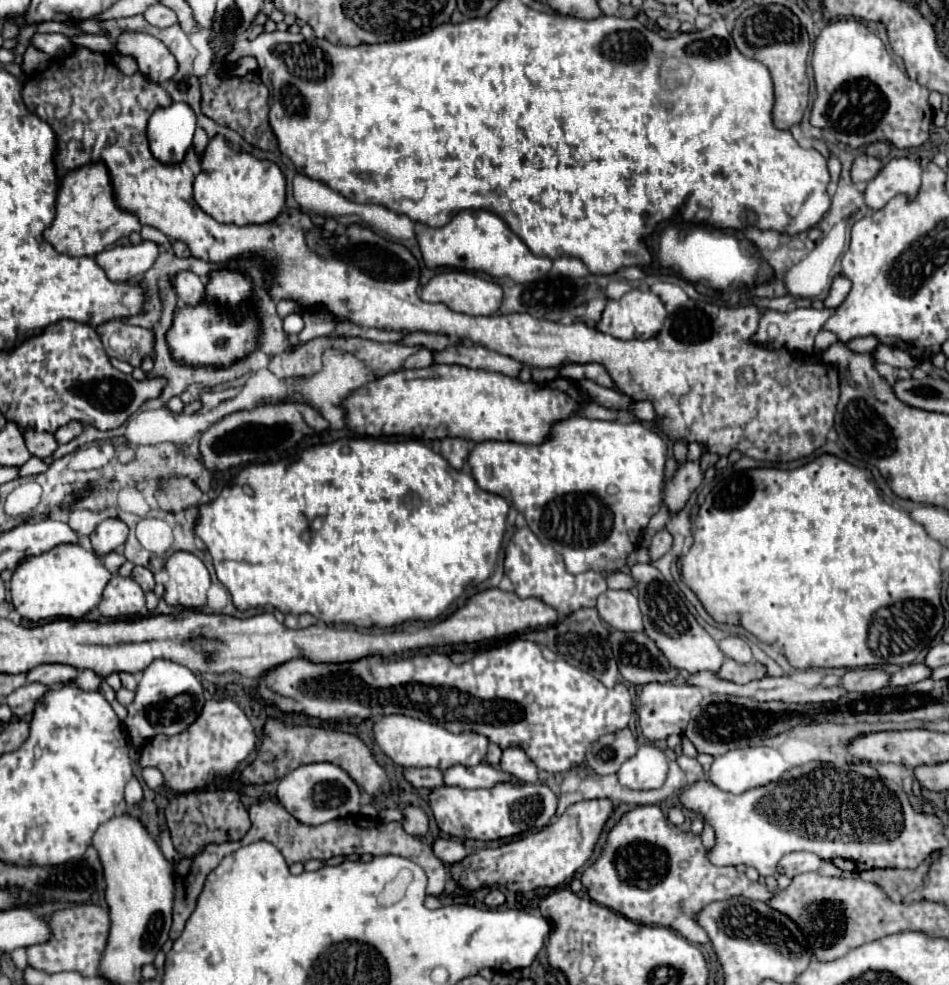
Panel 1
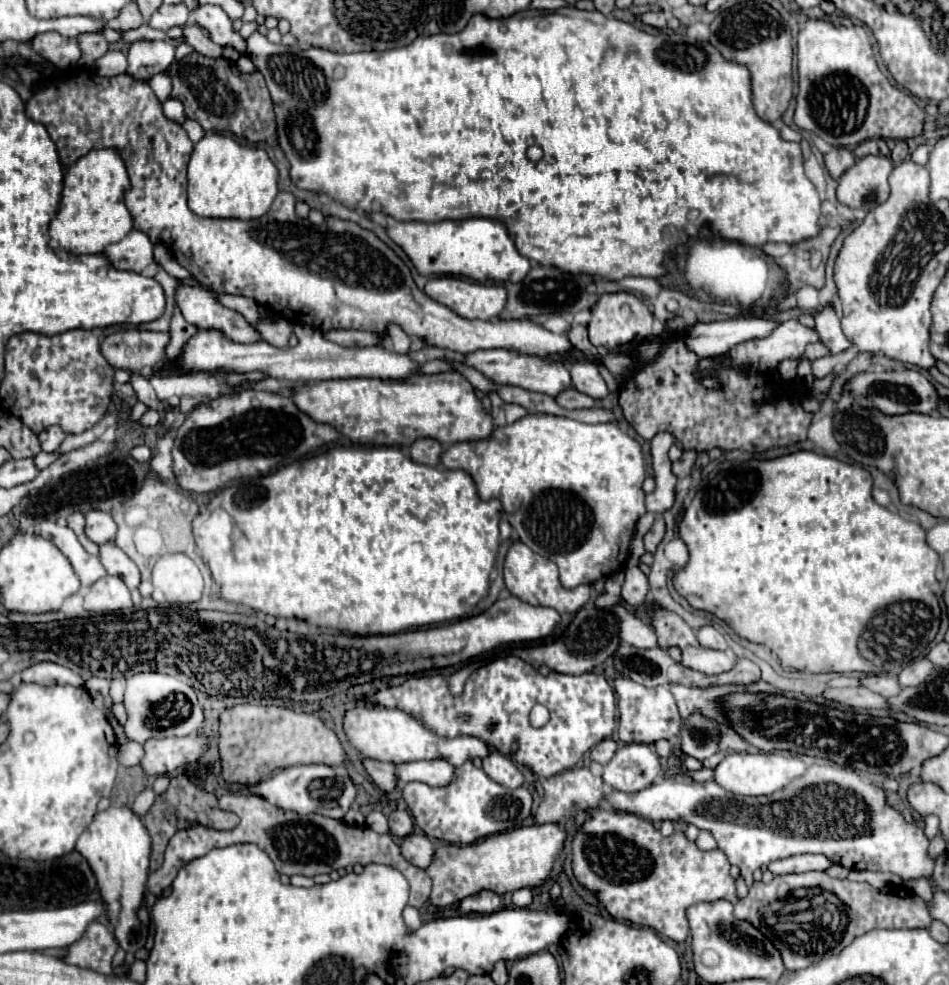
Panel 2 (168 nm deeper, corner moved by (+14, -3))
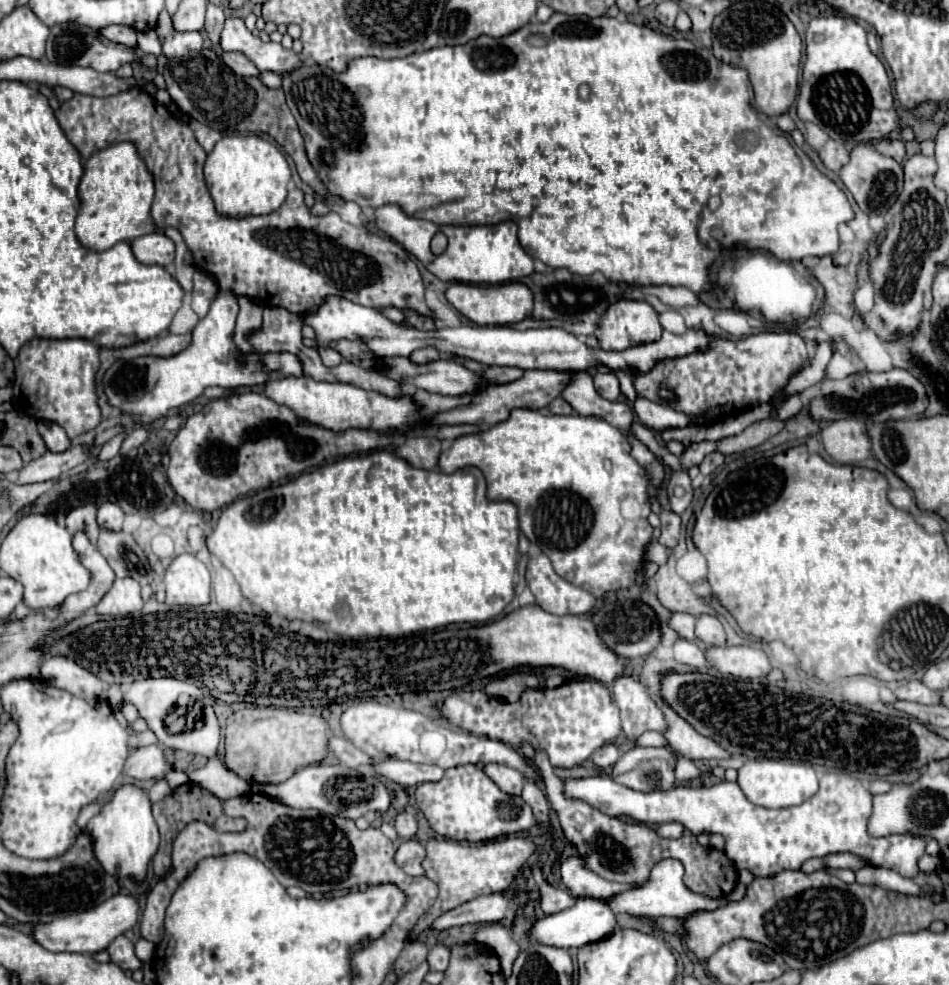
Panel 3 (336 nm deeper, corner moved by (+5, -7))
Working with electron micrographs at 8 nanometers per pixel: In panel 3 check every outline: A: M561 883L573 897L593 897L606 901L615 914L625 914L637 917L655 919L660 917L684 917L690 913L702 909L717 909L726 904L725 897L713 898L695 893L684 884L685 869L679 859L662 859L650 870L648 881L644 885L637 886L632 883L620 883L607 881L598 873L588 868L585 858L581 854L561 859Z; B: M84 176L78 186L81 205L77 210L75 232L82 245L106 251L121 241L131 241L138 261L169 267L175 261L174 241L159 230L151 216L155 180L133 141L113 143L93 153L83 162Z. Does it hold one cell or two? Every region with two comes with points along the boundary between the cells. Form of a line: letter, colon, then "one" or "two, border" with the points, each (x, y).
A: two, border (636, 887), (619, 892), (606, 901)
B: two, border (159, 231), (148, 232), (130, 240)

